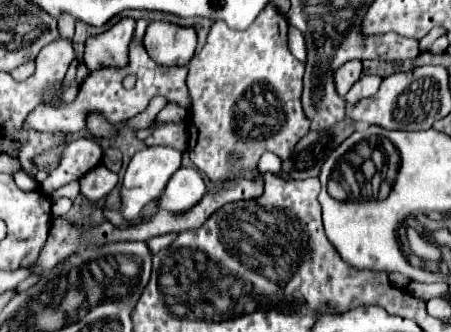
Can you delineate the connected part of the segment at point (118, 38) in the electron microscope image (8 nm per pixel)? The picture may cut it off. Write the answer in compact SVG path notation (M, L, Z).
M122 17L108 31L88 37L84 49L86 67L92 71L98 67L126 65L128 43L134 35L134 23L136 21L132 17Z

